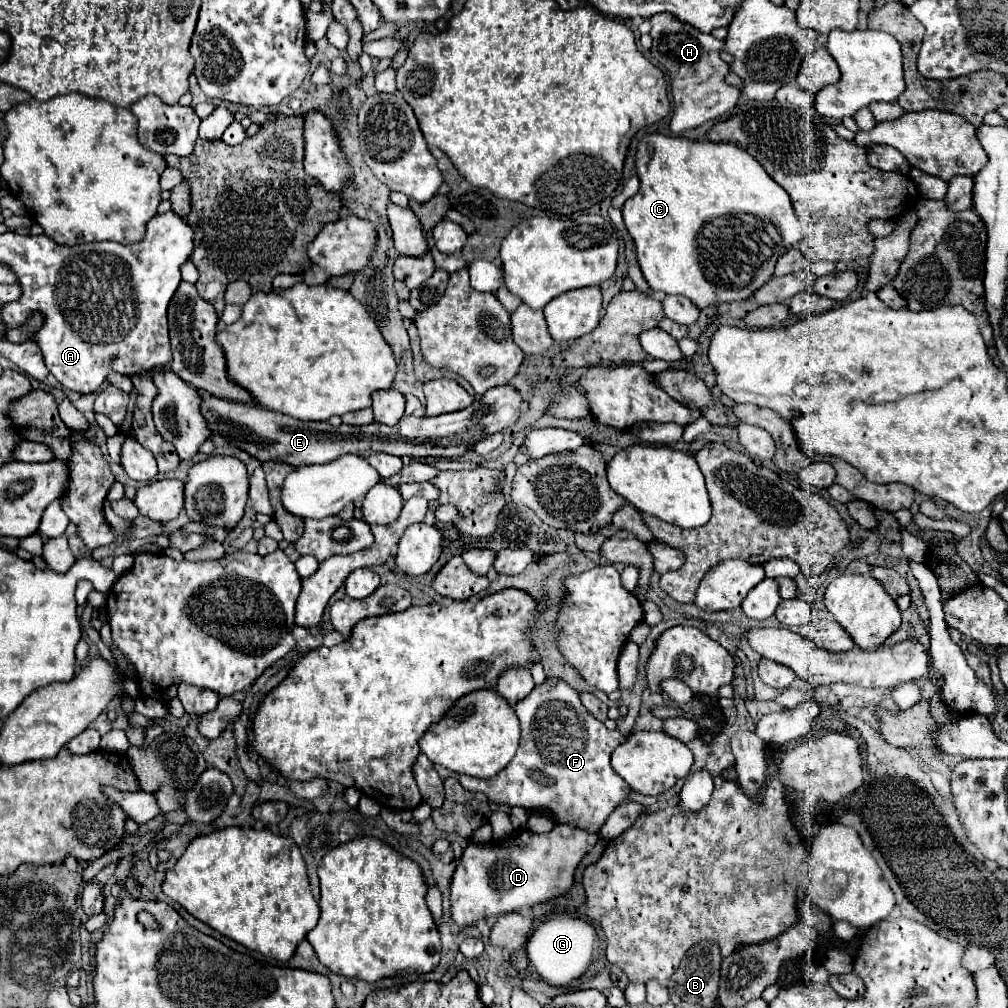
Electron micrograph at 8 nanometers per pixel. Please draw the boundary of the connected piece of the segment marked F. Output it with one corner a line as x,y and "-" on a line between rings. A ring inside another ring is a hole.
548,678
542,686
536,686
524,702
514,706
516,716
520,720
520,748
510,764
490,780
478,780
472,776
460,776
460,784
470,792
482,792
488,800
508,806
522,806
526,810
550,810
556,822
570,824
588,832
598,832
604,824
604,818
612,814
612,810
628,798
630,786
612,770
610,754
616,746
620,746
628,736
618,730
606,730
602,722
592,718
588,710
584,710
580,702
580,694
570,688
562,680

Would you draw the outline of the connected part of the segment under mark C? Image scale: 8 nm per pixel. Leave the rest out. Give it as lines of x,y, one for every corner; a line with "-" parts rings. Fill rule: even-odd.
652,134
652,136
646,136
640,142
638,154
636,154
636,166
638,166
640,190
632,198
626,200
622,212
624,212
624,222
628,226
628,232
634,240
634,246
636,246
638,264
642,268
642,274
644,274
646,282
650,284
650,288
654,292
686,296
700,310
704,310
708,306
718,306
718,304
724,304
724,302
726,304
746,302
760,286
764,286
774,276
774,266
776,266
778,258
804,236
800,220
794,214
794,208
792,208
792,202
790,202
786,190
782,190
782,186
772,182
772,178
768,178
766,170
748,152
740,150
736,144
726,144
726,142
724,144
714,144
714,142
708,142
708,140
690,142
690,140
684,140
684,138

